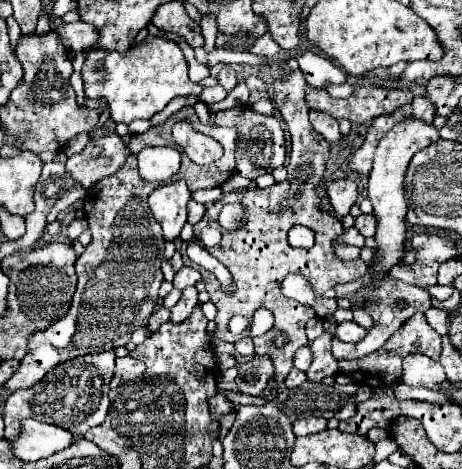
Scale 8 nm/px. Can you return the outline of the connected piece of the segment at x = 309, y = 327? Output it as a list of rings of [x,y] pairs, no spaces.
[[[312,318],[308,320],[305,326],[305,332],[308,337],[309,344],[318,338],[323,332],[323,319],[321,318]]]

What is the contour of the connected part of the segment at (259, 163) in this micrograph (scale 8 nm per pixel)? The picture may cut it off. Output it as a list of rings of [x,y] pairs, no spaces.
[[[232,108],[214,114],[214,122],[220,126],[234,126],[238,130],[236,142],[236,174],[246,176],[250,180],[258,178],[260,174],[272,172],[274,168],[284,164],[286,158],[286,140],[284,140],[284,122],[278,116],[262,116],[250,108]]]

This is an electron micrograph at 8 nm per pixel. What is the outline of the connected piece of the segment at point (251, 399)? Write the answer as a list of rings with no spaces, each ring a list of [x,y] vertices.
[[[224,391],[223,394],[227,397],[229,401],[234,404],[235,409],[241,405],[256,405],[262,406],[266,401],[262,398],[243,394],[243,393],[234,393],[232,391]]]

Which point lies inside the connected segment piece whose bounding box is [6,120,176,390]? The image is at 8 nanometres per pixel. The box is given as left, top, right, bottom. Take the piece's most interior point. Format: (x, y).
(120, 270)

